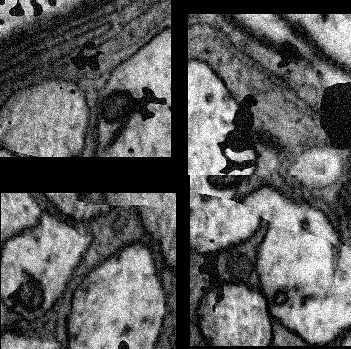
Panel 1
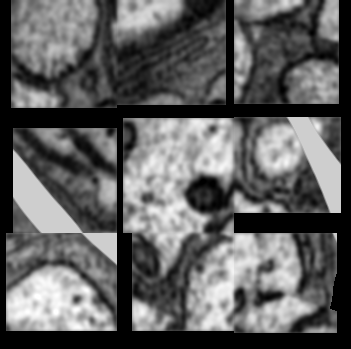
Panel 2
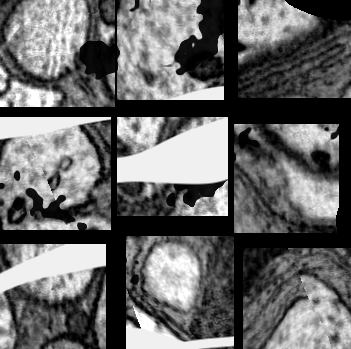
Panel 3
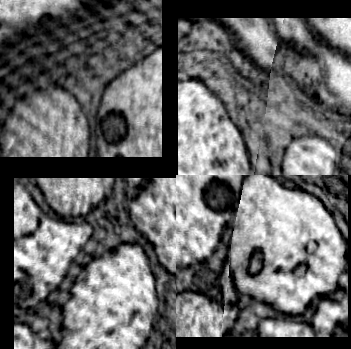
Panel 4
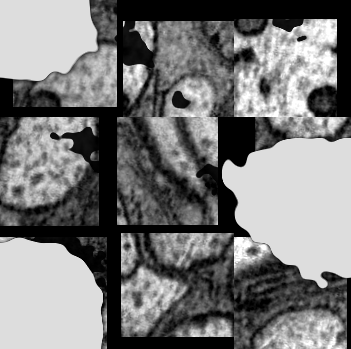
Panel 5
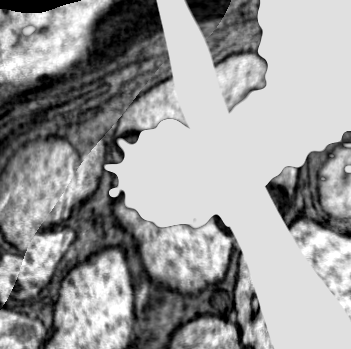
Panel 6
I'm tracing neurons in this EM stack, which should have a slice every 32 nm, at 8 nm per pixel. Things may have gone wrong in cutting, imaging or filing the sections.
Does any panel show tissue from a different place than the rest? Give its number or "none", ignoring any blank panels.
none

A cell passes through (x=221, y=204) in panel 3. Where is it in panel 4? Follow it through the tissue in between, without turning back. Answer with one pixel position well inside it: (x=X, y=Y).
(x=116, y=302)

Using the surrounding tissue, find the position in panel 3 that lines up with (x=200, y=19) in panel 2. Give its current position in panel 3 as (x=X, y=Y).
(x=337, y=28)

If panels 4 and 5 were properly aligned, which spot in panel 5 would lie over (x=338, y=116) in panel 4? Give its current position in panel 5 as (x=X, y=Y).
(x=232, y=64)

